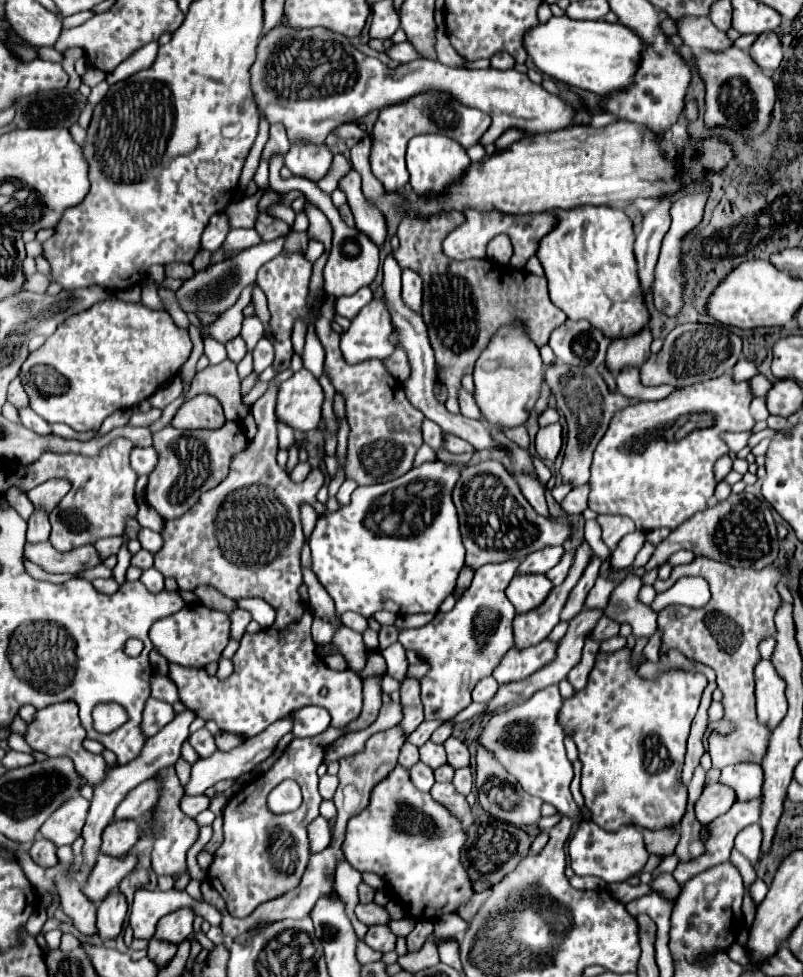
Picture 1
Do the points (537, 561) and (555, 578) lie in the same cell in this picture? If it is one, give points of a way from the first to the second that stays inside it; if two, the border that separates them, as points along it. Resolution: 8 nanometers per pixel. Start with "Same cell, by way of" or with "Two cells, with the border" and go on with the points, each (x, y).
Two cells, with the border (546, 574), (548, 570), (551, 570), (552, 568), (554, 568), (554, 566), (556, 566), (556, 564), (558, 564), (558, 562), (560, 562), (565, 552)

